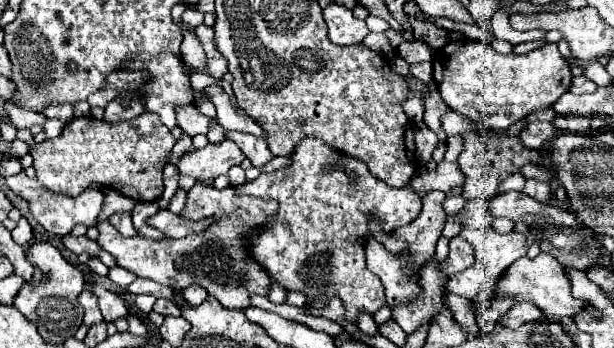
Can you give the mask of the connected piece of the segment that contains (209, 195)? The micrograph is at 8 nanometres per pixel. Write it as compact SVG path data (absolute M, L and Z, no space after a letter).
M196 183L190 191L188 191L188 199L186 205L182 209L182 215L186 219L202 219L202 217L216 217L216 225L212 225L204 235L188 235L184 239L162 239L162 241L150 241L144 237L122 237L118 235L118 231L108 223L102 221L98 225L98 239L96 243L112 253L116 257L116 263L132 273L136 273L138 277L148 277L160 285L168 285L168 287L178 287L178 289L186 289L188 285L200 285L204 287L212 297L216 297L226 309L242 309L250 305L250 295L258 293L258 295L266 295L268 287L270 287L270 277L266 273L262 273L262 267L258 267L258 263L254 263L248 253L246 253L246 243L244 243L244 235L250 233L252 229L260 227L266 223L268 215L274 215L274 211L278 205L274 201L262 201L262 199L254 199L254 197L246 197L246 195L234 195L232 187L226 189L216 189L210 183Z

